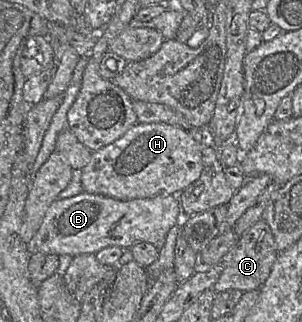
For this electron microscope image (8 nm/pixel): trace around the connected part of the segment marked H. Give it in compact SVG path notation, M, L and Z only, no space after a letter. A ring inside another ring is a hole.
M136 123L114 142L93 151L89 163L82 169L81 183L83 191L92 194L100 194L118 200L131 200L151 198L159 194L178 195L190 184L195 182L202 172L202 146L184 129L166 123Z

